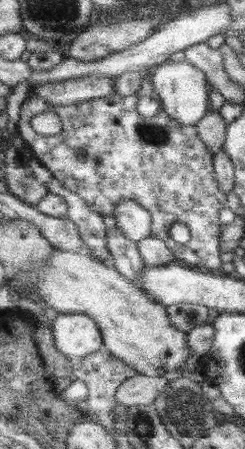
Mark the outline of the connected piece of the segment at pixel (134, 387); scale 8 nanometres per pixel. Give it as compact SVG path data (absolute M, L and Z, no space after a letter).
M137 373L126 379L118 389L116 400L127 408L139 405L153 405L155 398L166 392L170 381L163 377L153 377L147 374Z

